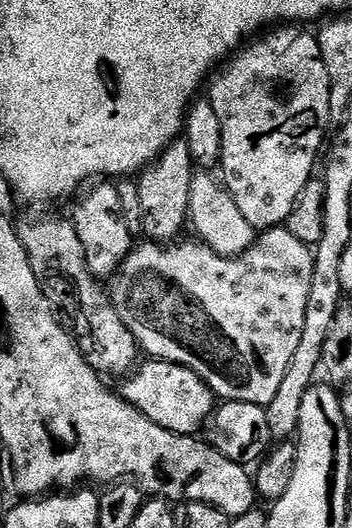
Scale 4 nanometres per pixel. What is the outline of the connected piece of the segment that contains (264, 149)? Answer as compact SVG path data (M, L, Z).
M282 23L255 36L249 43L243 44L208 81L208 99L212 107L216 107L216 119L220 119L220 177L236 207L240 207L240 215L244 215L256 231L285 226L288 215L292 215L292 207L296 207L296 199L300 199L300 191L304 191L306 184L315 176L314 160L317 157L319 160L332 125L328 71L324 71L317 36L306 29L309 28Z

